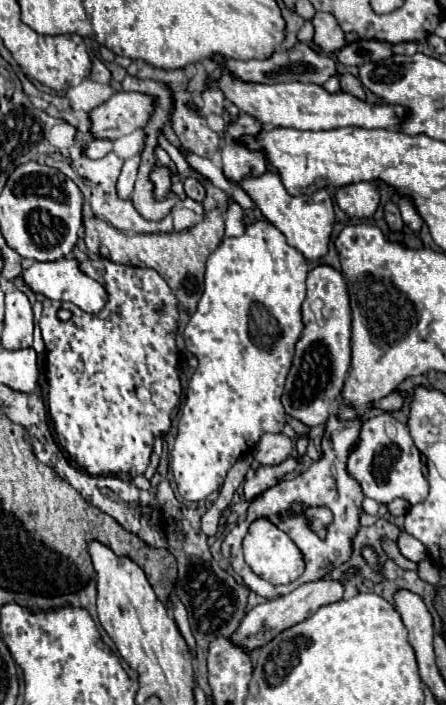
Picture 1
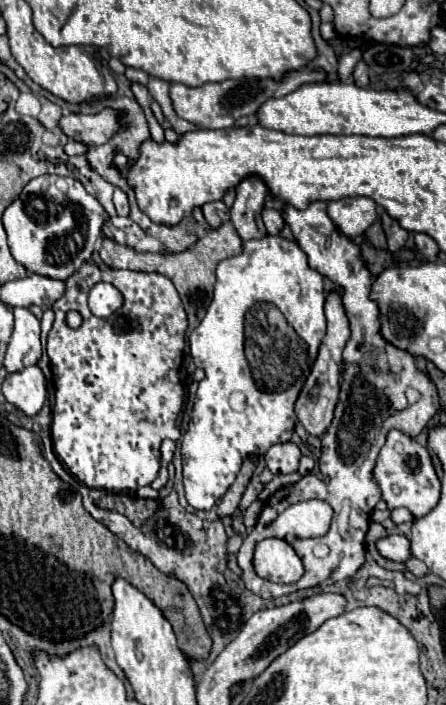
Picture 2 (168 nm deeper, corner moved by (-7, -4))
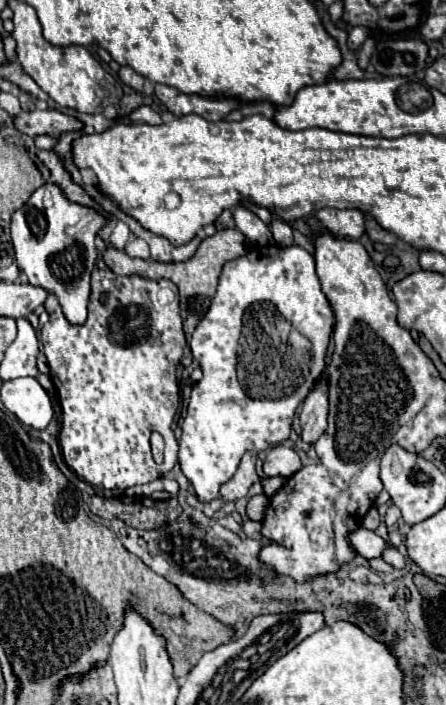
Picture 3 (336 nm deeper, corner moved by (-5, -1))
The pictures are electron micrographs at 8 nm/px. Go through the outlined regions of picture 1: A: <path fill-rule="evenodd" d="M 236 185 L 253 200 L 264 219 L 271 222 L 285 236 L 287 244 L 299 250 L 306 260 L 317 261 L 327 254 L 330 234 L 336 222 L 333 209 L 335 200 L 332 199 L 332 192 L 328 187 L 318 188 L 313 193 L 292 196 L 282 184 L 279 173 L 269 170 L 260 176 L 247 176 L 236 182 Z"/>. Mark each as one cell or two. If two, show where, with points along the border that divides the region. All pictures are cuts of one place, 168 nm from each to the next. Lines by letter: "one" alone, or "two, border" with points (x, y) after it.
A: one

